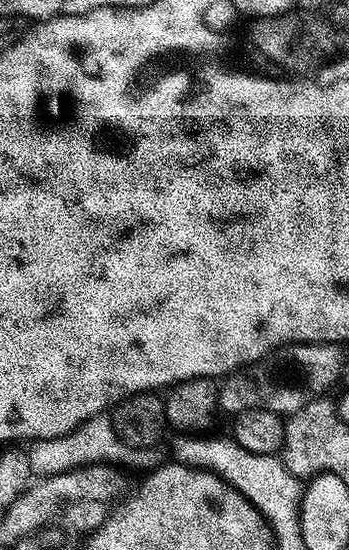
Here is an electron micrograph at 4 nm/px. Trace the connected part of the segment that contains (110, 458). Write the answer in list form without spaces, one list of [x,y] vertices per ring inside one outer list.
[[[102,413],[83,421],[71,433],[63,433],[63,437],[54,439],[35,439],[28,444],[29,460],[34,476],[48,477],[76,471],[82,467],[92,467],[94,463],[106,465],[118,465],[117,463],[131,463],[135,467],[141,467],[144,463],[157,465],[162,462],[160,450],[157,447],[129,447],[115,433],[115,425],[108,414]]]

